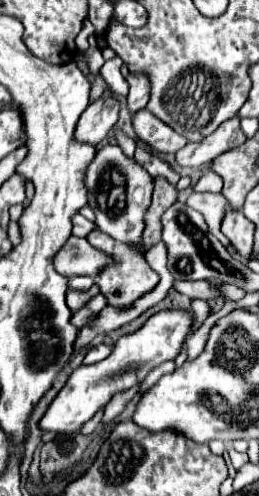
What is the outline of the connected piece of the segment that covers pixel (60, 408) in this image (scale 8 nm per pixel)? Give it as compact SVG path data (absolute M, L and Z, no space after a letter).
M179 308L179 310L155 312L139 330L135 330L133 334L121 336L113 344L113 350L105 360L101 360L93 366L79 366L69 376L63 390L55 396L49 410L41 418L39 426L45 432L53 430L57 434L77 432L87 420L91 420L99 410L103 410L115 394L125 392L135 384L141 384L145 380L145 376L159 364L167 362L167 360L175 360L179 356L179 352L183 350L183 344L185 344L187 336L191 334L191 330L193 330L191 310Z

